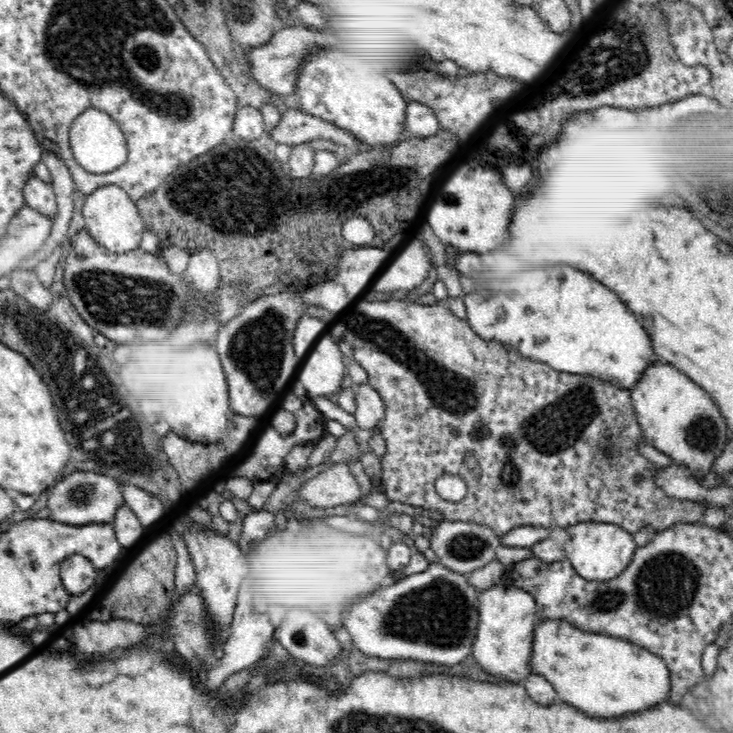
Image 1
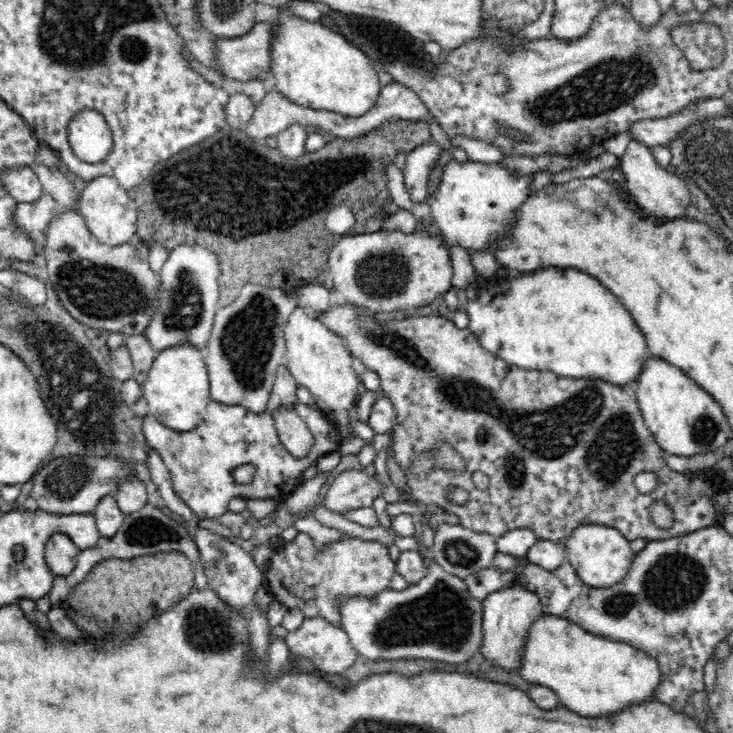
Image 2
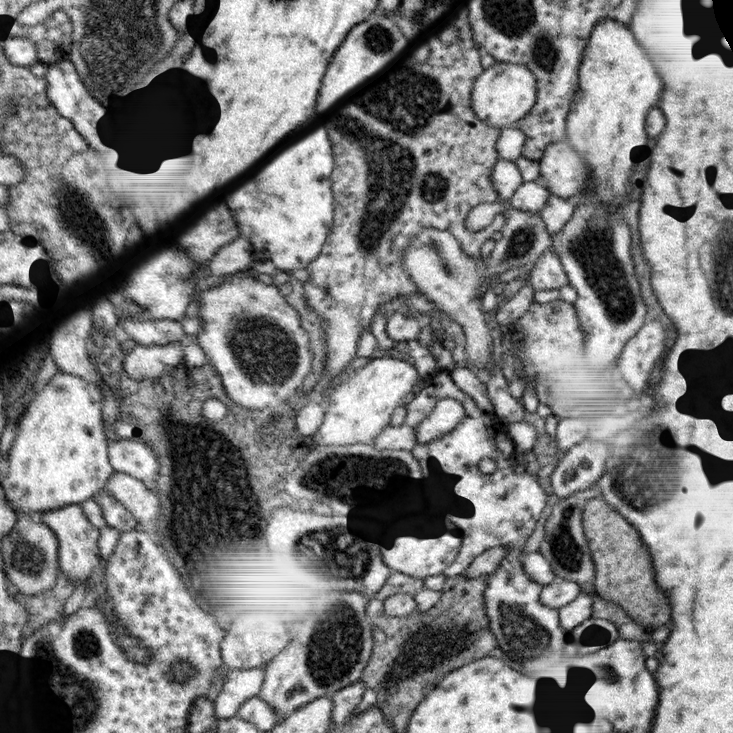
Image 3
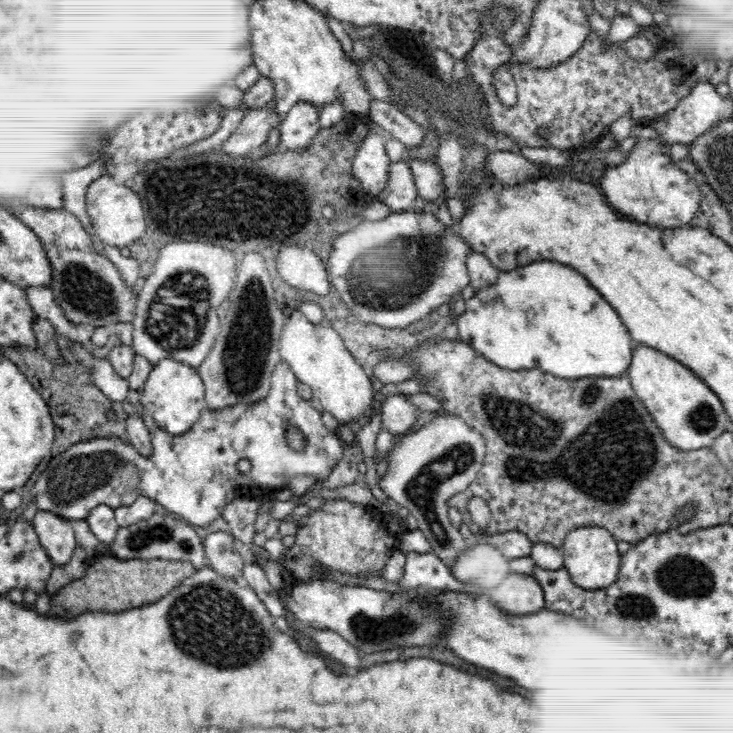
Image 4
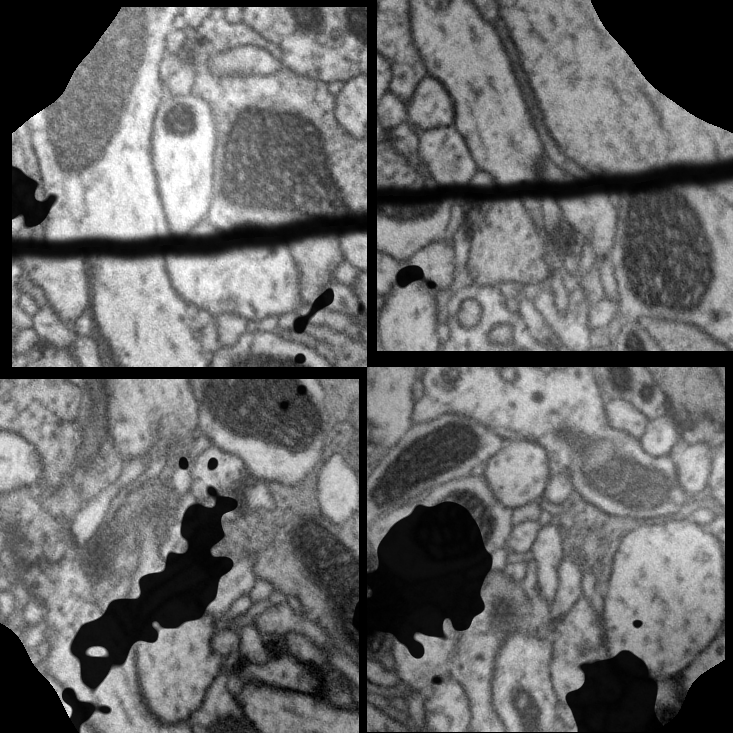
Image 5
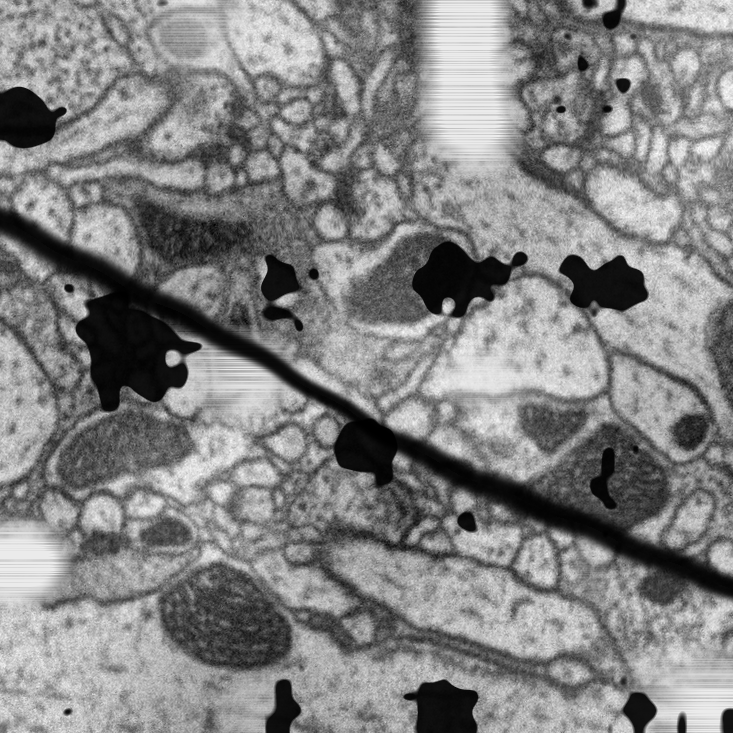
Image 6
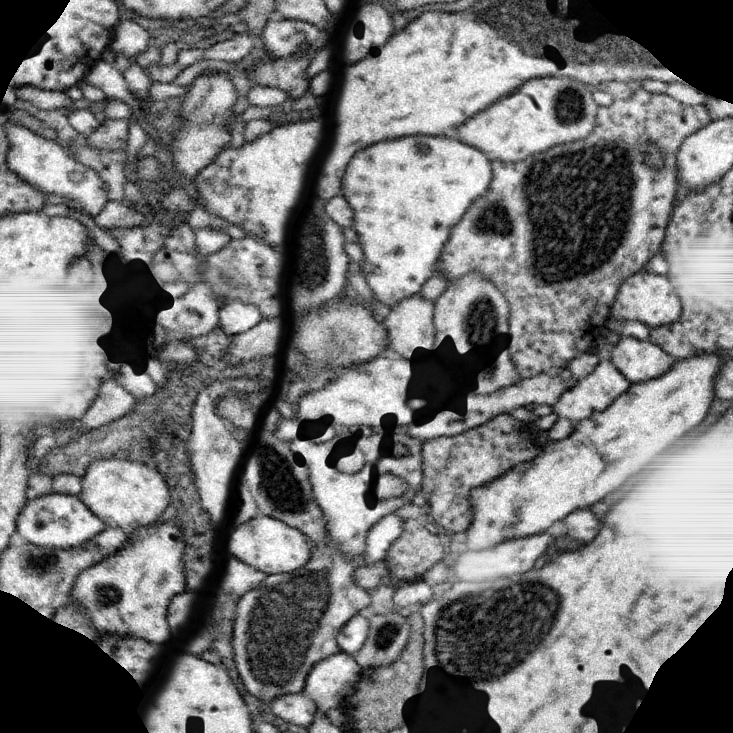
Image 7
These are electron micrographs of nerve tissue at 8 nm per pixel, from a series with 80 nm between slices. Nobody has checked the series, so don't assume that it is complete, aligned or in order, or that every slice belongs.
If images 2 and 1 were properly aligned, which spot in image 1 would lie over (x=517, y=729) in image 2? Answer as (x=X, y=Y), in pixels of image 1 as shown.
(x=512, y=725)

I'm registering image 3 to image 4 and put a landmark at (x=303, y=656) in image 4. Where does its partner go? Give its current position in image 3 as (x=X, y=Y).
(x=659, y=375)

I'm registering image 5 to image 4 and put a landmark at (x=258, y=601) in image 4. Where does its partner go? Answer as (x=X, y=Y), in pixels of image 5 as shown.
(x=619, y=238)

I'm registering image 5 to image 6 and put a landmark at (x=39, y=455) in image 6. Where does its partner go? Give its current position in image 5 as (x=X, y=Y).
(x=670, y=523)

